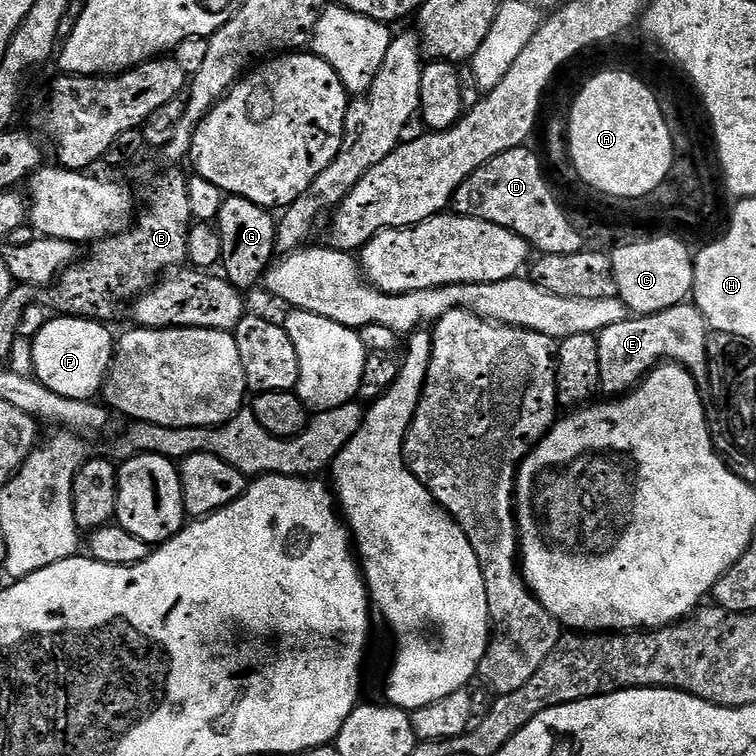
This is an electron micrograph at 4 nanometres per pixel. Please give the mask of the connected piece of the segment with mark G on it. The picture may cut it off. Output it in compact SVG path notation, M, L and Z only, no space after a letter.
M225 195L222 210L214 224L220 229L222 242L220 259L223 275L236 288L249 290L248 288L254 287L255 284L259 285L263 281L264 273L268 271L277 255L277 223L277 217L269 209L250 202L250 198Z

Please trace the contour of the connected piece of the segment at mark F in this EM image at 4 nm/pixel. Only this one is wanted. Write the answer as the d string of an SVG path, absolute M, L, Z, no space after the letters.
M57 315L56 320L48 320L32 341L32 372L41 384L62 398L92 400L104 390L104 379L112 368L114 332L107 323L86 320L82 316Z

